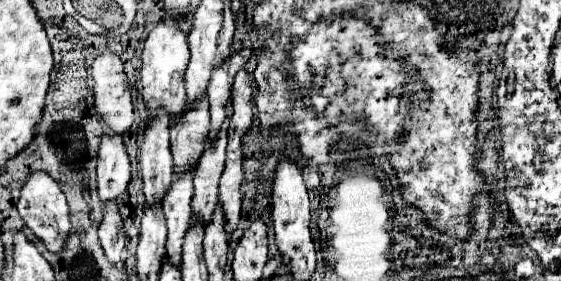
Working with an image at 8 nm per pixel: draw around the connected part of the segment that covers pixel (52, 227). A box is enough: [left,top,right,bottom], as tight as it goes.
[18,171,70,253]

